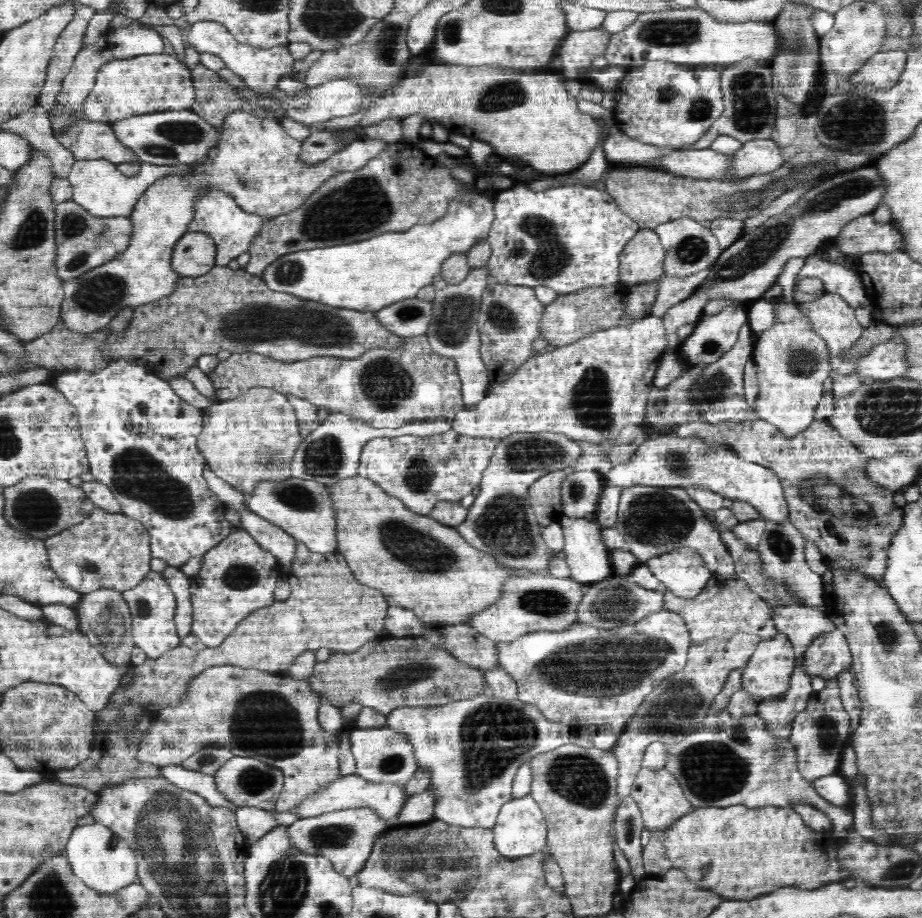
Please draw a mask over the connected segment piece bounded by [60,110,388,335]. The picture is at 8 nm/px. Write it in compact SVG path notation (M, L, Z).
M236 110L224 118L219 128L221 144L218 144L214 155L211 155L209 160L194 168L195 173L187 176L183 174L162 176L146 189L130 215L133 220L130 245L120 254L119 258L86 272L82 277L65 282L65 296L61 304L60 320L66 323L69 330L75 334L91 335L102 330L105 324L110 324L110 320L126 306L134 310L138 305L158 300L174 290L180 276L176 275L174 269L171 268L171 250L182 236L188 234L187 228L190 226L190 221L194 219L194 203L198 200L198 196L202 196L202 192L209 191L210 188L222 188L222 191L229 192L237 200L237 204L245 212L258 214L265 219L282 216L282 214L300 208L328 177L336 173L352 172L366 166L366 163L378 156L378 153L381 153L388 144L381 139L370 139L363 135L347 147L336 151L326 160L310 165L304 163L298 156L303 142L290 137L284 131L278 118L258 118L249 112Z

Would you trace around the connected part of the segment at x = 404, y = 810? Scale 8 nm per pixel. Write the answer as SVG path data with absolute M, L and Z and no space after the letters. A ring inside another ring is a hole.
M429 787L420 794L409 796L400 809L400 816L395 822L396 825L398 827L409 827L428 823L434 819L433 804L433 791L430 791Z

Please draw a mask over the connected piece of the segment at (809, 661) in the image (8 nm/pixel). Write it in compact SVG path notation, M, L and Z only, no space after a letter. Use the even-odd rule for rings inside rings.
M841 630L824 632L804 652L802 669L814 678L831 679L844 670L851 670L852 653Z

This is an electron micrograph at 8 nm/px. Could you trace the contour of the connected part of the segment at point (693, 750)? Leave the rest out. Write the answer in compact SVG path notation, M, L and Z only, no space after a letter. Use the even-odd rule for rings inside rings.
M727 709L710 710L706 719L688 732L682 742L666 745L668 761L665 768L678 779L686 798L696 809L736 805L746 805L748 808L764 805L793 808L796 803L808 803L832 820L832 835L843 839L848 830L853 830L852 807L840 807L822 798L813 782L800 774L790 738L780 741L765 726L764 719L758 714L736 719Z

